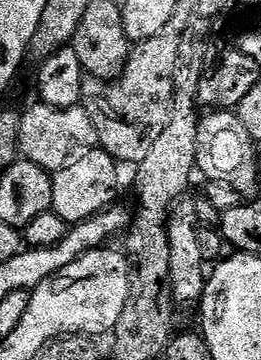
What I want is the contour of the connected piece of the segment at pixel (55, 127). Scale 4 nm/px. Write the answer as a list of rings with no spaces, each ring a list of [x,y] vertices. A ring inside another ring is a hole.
[[[36,104],[22,111],[19,119],[19,148],[22,157],[28,162],[37,164],[43,170],[54,172],[77,164],[81,156],[99,146],[100,127],[83,111],[82,105],[68,110]]]

